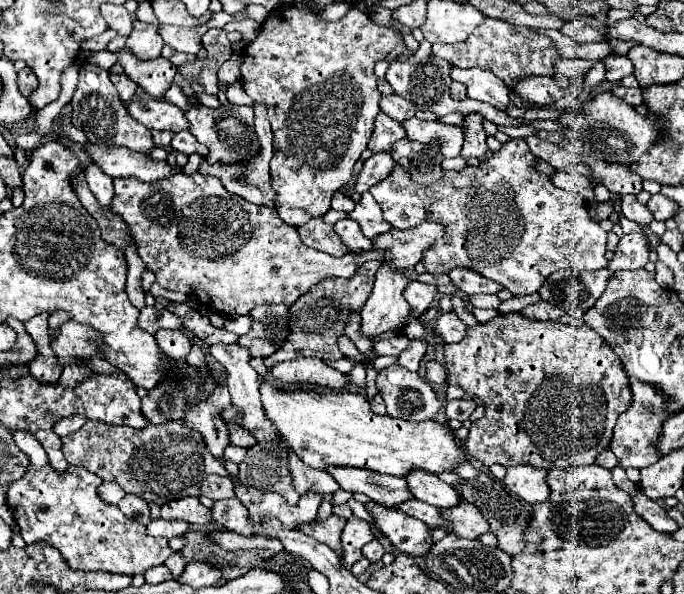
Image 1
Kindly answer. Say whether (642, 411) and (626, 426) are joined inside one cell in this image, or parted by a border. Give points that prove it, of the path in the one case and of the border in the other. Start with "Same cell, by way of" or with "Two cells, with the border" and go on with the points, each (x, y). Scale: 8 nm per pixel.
Same cell, by way of (639, 417)

